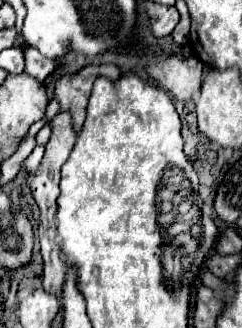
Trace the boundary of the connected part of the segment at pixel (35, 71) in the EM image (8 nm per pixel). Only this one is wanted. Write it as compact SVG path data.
M25 46L23 54L25 54L25 72L29 76L37 78L39 82L43 82L49 74L53 74L55 68L59 68L63 64L63 58L61 60L45 60L45 56L41 56L37 52L37 48L33 48L33 46Z

